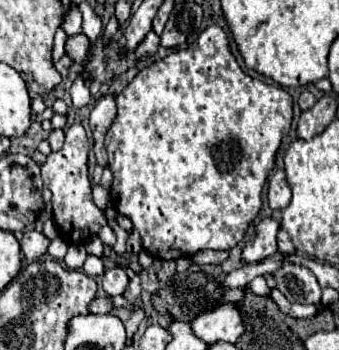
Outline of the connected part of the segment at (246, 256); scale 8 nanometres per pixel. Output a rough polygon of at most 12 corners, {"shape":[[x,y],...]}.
{"shape":[[273,217],[257,225],[243,249],[245,263],[257,263],[277,251],[279,223]]}

